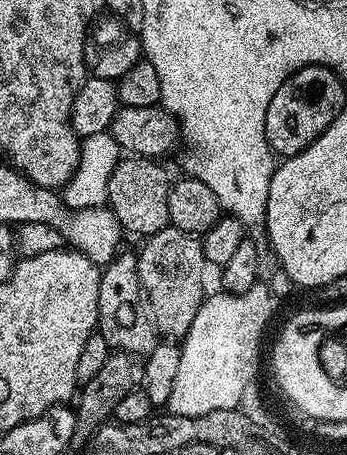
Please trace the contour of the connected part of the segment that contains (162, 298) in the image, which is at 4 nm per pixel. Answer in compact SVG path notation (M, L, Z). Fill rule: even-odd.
M165 227L160 233L145 240L142 251L137 252L138 276L146 306L155 328L162 337L184 337L208 294L202 240L175 227Z

